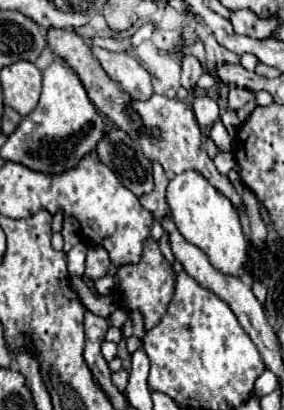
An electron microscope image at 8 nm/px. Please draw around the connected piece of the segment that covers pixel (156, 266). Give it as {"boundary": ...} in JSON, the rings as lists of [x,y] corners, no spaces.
{"boundary":[[[147,237],[147,243],[143,243],[143,259],[139,263],[125,263],[123,267],[117,267],[115,273],[115,291],[119,293],[121,307],[127,313],[139,311],[143,315],[145,331],[151,331],[151,327],[155,327],[161,321],[163,313],[167,311],[167,305],[173,295],[173,283],[175,283],[173,267],[163,257],[159,243],[153,237]]]}

